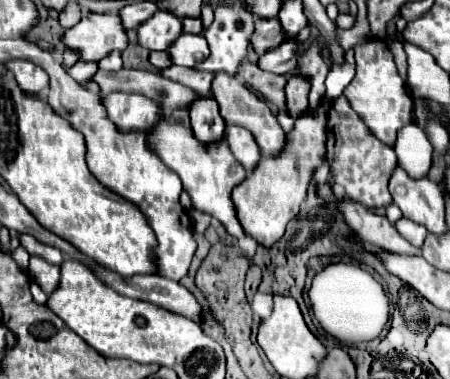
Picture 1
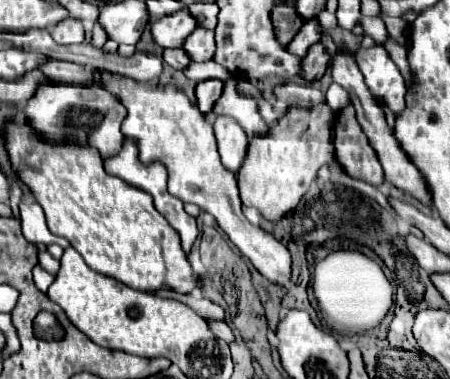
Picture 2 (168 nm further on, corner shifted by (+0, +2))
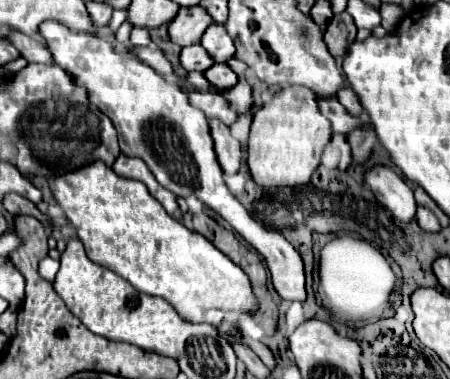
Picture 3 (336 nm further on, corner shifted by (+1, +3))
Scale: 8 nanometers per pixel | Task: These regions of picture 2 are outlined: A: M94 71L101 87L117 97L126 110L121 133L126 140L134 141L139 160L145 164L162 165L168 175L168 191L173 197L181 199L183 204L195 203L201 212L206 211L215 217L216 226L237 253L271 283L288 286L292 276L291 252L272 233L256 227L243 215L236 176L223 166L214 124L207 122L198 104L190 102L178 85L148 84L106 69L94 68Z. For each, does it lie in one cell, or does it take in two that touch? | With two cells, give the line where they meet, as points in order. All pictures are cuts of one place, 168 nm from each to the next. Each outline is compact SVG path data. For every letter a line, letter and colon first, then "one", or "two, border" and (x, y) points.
A: one

